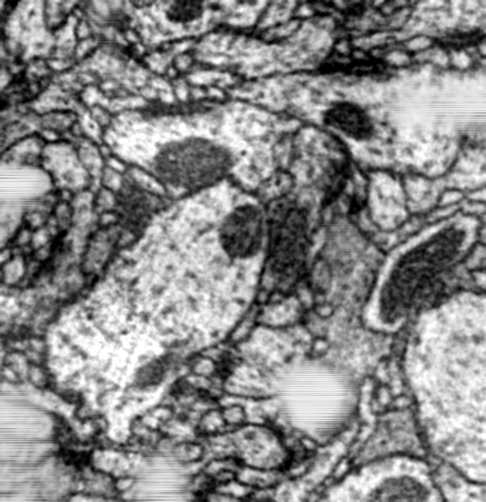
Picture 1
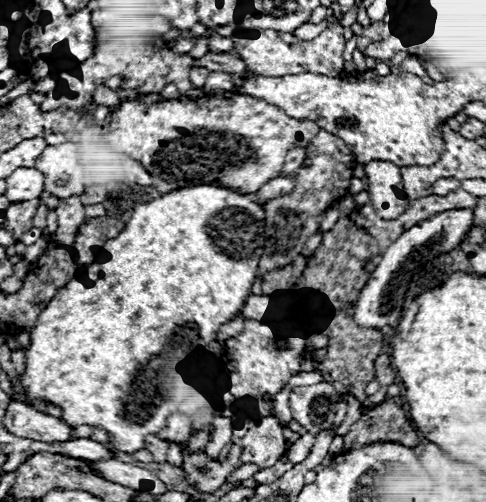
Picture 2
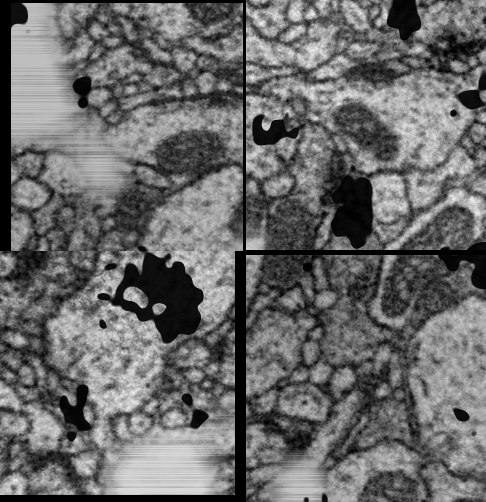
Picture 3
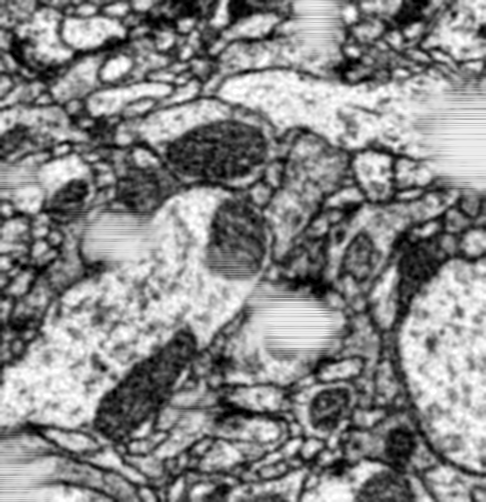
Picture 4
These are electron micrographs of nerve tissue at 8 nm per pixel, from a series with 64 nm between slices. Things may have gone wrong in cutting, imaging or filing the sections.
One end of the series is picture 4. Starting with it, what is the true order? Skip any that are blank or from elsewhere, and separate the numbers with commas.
4, 2, 1, 3

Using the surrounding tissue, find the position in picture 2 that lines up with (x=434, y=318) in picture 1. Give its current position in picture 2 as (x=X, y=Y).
(x=433, y=307)

